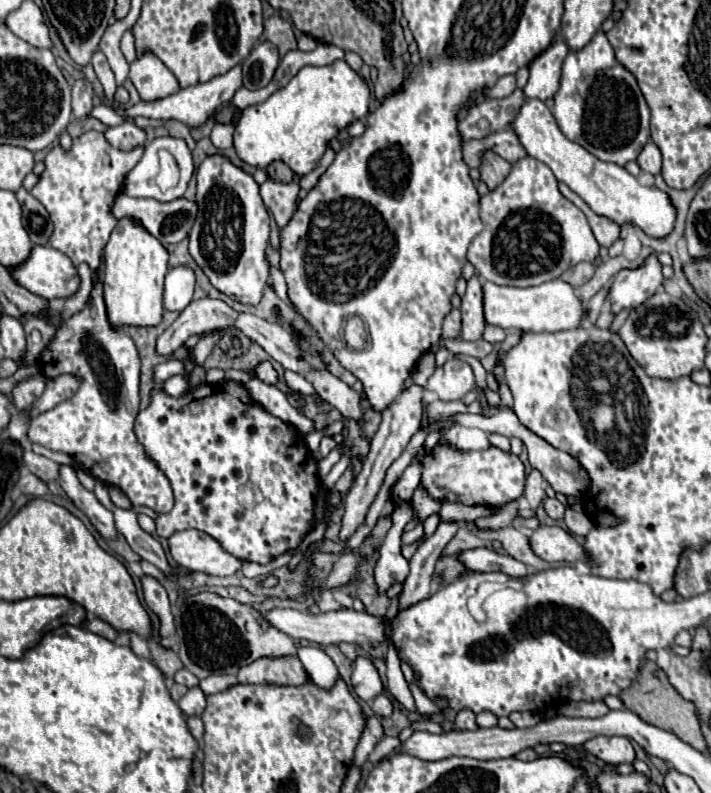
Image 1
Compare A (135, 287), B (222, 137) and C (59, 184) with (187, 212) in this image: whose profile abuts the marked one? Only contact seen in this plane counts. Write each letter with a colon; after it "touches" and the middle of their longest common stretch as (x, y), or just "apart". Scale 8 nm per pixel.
A: touches (144, 227)
B: apart
C: touches (112, 204)

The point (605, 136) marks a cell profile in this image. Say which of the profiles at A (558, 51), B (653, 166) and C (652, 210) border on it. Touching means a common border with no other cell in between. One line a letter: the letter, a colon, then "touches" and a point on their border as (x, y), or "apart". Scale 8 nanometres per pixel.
A: touches (560, 74)
B: touches (641, 149)
C: touches (580, 144)

